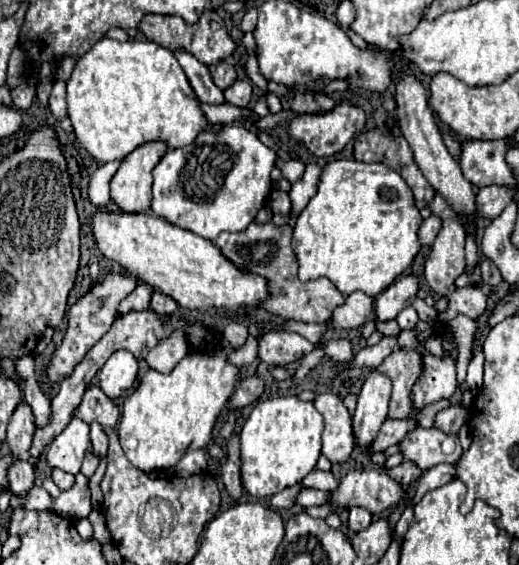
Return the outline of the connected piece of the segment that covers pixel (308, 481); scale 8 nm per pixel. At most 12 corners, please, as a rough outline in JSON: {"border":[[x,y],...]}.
{"border":[[314,468],[304,480],[304,488],[330,492],[338,486],[332,472]]}

